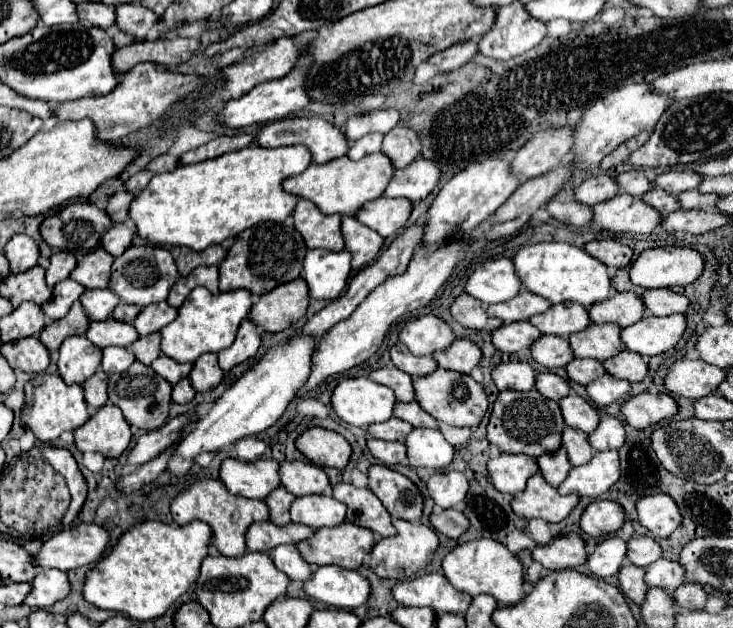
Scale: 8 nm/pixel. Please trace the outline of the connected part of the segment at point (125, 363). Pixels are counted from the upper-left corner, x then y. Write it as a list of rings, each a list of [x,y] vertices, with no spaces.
[[[109,346],[107,350],[103,350],[103,360],[101,360],[101,368],[105,374],[113,374],[113,372],[125,372],[131,364],[135,362],[135,356],[127,350],[127,348],[119,348],[119,346]]]

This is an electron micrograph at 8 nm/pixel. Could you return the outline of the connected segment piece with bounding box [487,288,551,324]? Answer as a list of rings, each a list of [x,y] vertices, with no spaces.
[[[523,288],[515,298],[507,300],[507,302],[491,304],[487,308],[487,314],[495,316],[495,318],[501,318],[505,324],[509,324],[509,322],[527,320],[529,316],[541,314],[547,308],[551,308],[551,302],[547,302],[545,298],[541,298],[541,296]]]

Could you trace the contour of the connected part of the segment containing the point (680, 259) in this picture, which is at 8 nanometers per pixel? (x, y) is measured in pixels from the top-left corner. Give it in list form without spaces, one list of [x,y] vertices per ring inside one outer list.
[[[665,246],[639,254],[631,266],[631,282],[643,288],[673,288],[691,284],[703,270],[703,258],[693,248]]]

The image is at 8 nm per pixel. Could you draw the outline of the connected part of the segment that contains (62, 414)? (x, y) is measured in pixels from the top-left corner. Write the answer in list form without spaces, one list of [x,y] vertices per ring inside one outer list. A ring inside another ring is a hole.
[[[43,374],[41,376],[41,384],[35,386],[35,396],[33,396],[33,404],[29,408],[27,420],[23,422],[23,426],[27,426],[35,438],[39,442],[53,442],[55,438],[59,438],[61,432],[71,432],[79,426],[85,424],[85,420],[89,418],[87,412],[87,404],[83,398],[83,388],[79,384],[71,384],[67,386],[59,376],[51,376],[51,374]]]

